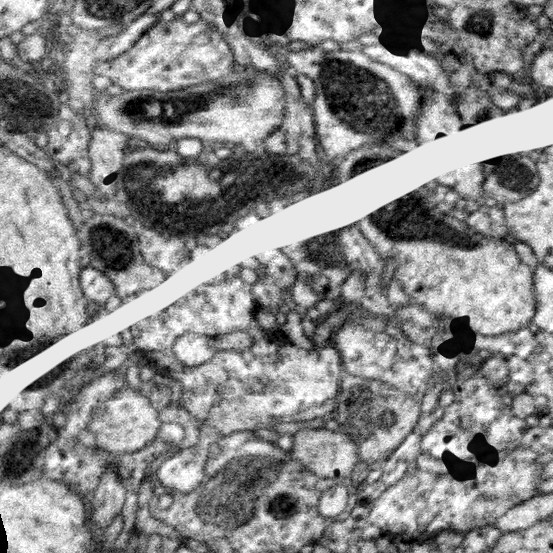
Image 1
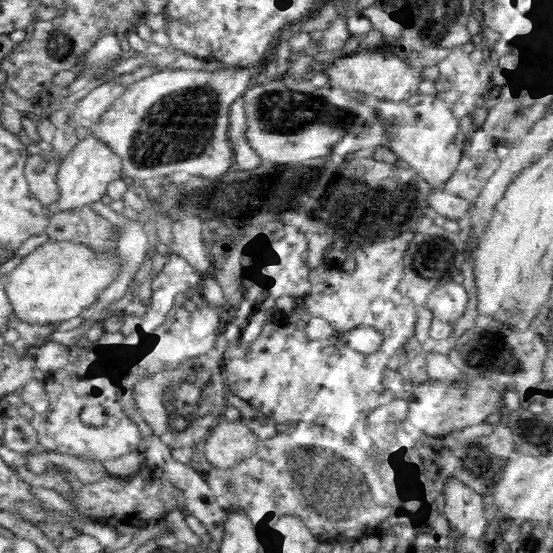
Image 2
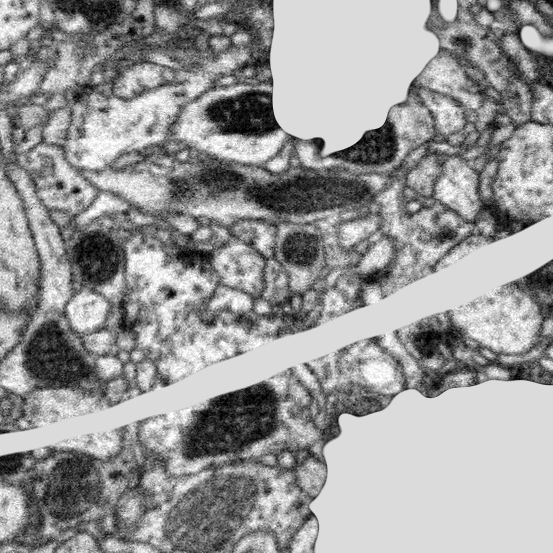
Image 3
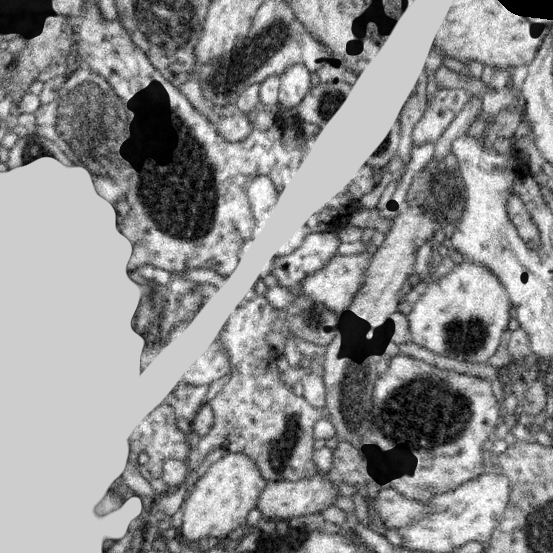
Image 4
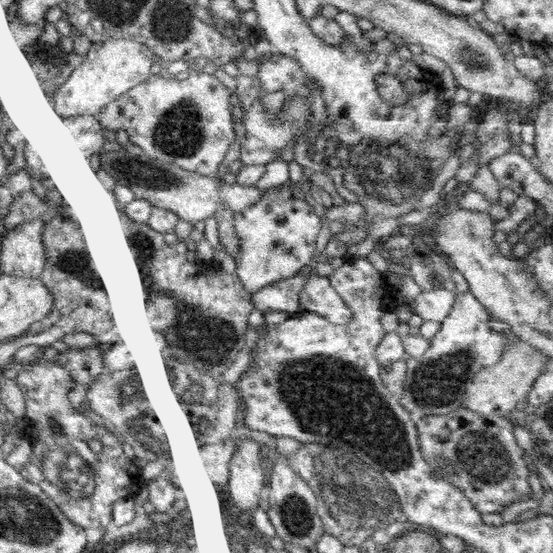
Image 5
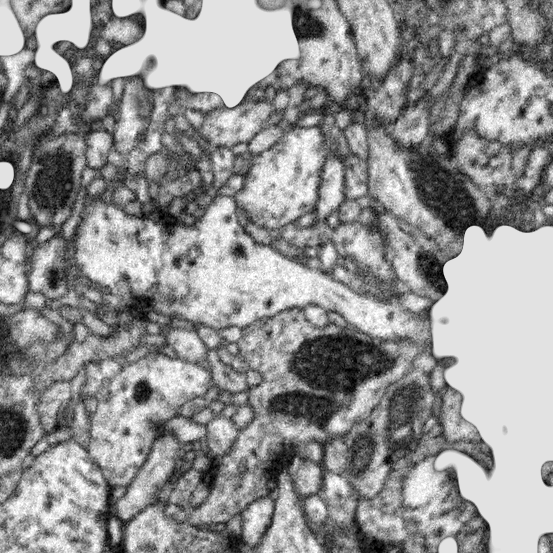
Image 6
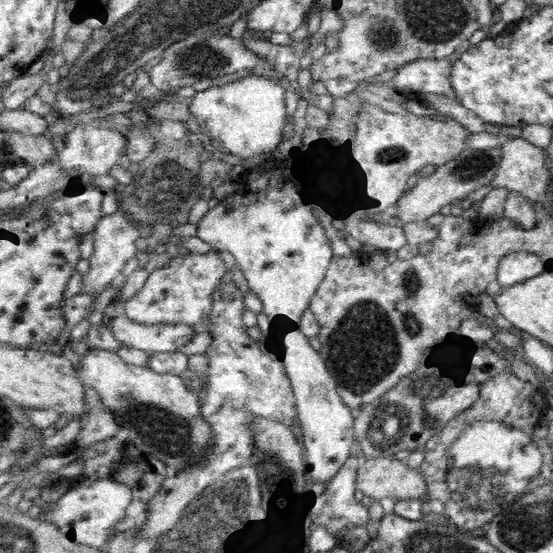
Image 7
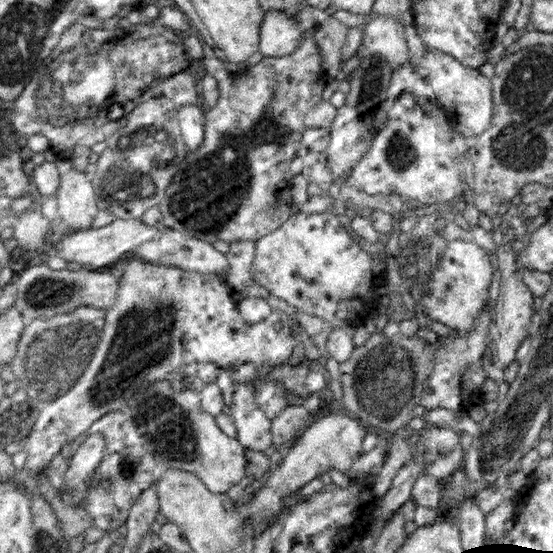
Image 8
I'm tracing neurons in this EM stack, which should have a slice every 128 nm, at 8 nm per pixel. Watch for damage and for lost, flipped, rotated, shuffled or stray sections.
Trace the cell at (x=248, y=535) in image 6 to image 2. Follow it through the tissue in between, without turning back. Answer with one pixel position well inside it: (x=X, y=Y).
(x=81, y=176)

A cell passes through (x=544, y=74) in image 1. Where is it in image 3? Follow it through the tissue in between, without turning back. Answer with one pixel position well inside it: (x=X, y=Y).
(x=548, y=110)

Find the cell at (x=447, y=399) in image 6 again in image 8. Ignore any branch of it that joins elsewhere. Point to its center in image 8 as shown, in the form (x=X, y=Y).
(x=76, y=206)

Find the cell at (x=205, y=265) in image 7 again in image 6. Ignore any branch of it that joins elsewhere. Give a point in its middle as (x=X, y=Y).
(x=281, y=186)

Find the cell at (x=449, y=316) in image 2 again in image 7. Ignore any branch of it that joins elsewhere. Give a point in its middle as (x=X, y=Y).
(x=156, y=338)

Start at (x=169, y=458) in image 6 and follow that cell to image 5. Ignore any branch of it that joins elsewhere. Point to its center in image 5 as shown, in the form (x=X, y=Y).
(x=193, y=198)

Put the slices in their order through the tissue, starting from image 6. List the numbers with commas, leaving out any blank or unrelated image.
6, 7, 8, 5, 4, 3, 2, 1

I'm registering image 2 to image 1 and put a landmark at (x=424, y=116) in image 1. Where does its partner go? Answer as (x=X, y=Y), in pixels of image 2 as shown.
(x=119, y=136)

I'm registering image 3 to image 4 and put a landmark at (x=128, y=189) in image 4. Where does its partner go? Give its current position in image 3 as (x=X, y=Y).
(x=252, y=469)

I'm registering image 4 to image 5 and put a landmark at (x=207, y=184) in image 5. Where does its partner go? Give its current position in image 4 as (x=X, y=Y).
(x=362, y=368)

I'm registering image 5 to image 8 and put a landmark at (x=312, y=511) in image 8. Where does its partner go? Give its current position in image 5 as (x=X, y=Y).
(x=514, y=253)

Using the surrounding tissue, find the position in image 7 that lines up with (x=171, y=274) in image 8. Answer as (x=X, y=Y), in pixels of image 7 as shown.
(x=289, y=392)

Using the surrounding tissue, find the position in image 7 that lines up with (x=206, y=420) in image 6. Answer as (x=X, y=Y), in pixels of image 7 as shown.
(x=421, y=223)

